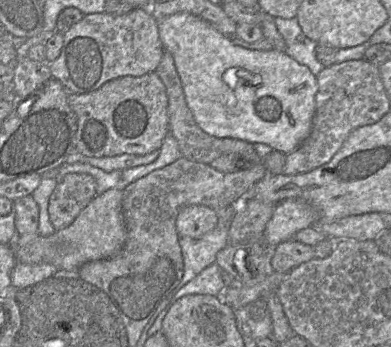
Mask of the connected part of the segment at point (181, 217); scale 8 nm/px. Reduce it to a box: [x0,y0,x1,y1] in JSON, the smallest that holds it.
[176,205,218,238]

